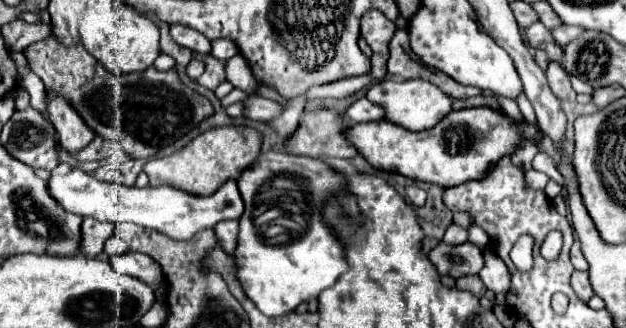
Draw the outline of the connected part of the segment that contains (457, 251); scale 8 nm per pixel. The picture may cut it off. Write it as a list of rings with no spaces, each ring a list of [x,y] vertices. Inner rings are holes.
[[[440,242],[436,248],[428,252],[428,260],[436,266],[438,274],[460,278],[468,274],[478,274],[482,268],[482,250],[470,242],[464,242],[460,246],[452,246],[446,242]]]

